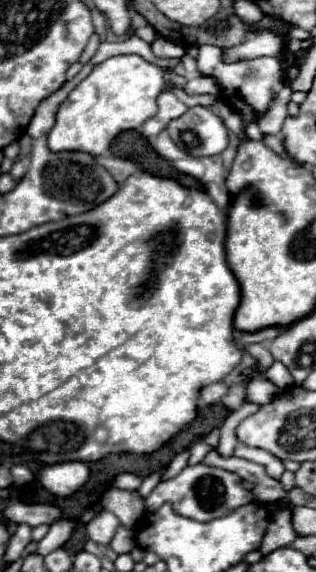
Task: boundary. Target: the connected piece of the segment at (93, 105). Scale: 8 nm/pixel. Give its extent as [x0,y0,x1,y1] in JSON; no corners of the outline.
[47,54,163,154]

